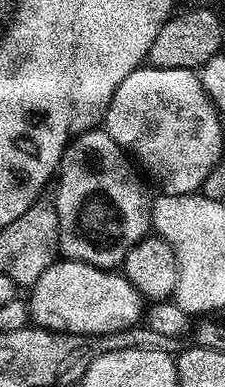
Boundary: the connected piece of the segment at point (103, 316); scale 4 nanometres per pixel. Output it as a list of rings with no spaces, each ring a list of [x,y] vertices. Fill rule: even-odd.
[[[57,259],[30,287],[27,294],[28,312],[39,328],[53,329],[55,333],[113,333],[119,329],[131,329],[142,317],[140,293],[124,278],[123,272],[99,269],[81,261]]]

